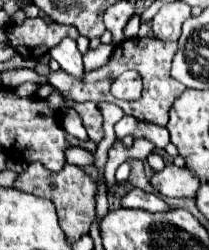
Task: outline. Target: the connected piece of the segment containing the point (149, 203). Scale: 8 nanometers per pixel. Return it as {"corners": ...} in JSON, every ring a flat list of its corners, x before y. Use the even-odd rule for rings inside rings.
{"corners":[[132,188,128,190,128,194,122,196,122,206,124,208,140,208,146,212,166,212,172,210,172,206,168,206,160,196]]}

